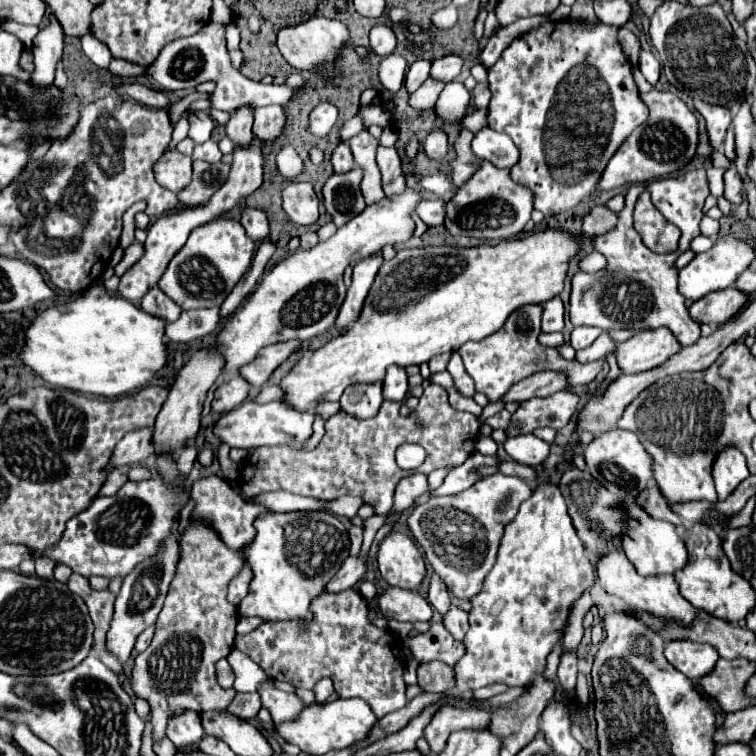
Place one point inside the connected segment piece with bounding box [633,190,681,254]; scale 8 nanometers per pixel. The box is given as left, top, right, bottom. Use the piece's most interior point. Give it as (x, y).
(661, 236)

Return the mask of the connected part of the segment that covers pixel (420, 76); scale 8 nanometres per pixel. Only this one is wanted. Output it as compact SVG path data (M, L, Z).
M417 60L409 66L404 80L404 85L409 94L413 94L429 78L429 68L431 68L429 60Z

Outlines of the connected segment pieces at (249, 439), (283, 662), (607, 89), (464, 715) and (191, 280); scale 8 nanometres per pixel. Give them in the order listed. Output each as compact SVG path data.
M243 402L235 410L227 412L215 426L215 434L221 442L233 448L259 448L259 446L291 446L291 444L305 444L313 430L313 414L311 412L291 412L283 402Z
M353 588L339 594L321 594L311 600L311 622L309 620L287 620L287 622L265 622L247 636L237 636L235 648L257 662L271 680L289 682L295 688L311 690L321 678L331 678L335 682L335 692L339 698L361 698L365 700L375 716L383 718L407 704L405 682L403 682L403 644L389 630L381 630L367 620L367 600L359 596Z
M547 20L539 28L513 40L499 62L489 70L489 90L493 94L487 114L489 128L509 134L519 148L521 156L511 168L511 178L517 184L531 188L535 210L545 216L571 210L581 200L589 198L611 156L623 140L643 124L643 120L647 120L649 110L639 98L639 90L631 74L631 62L623 54L617 32L619 28L599 20Z
M445 704L443 708L439 708L433 718L431 724L425 726L423 736L431 746L433 754L439 754L445 744L447 738L453 730L463 730L463 728L485 728L491 722L491 714L485 710L463 710L463 708L455 708Z
M215 218L209 224L201 224L191 230L185 246L173 256L157 286L183 310L221 306L251 266L253 254L255 242L237 220Z

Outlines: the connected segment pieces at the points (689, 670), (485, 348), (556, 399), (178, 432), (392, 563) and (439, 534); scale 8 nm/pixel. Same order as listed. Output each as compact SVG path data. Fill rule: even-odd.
M669 640L663 654L679 672L683 672L693 682L699 680L699 676L705 676L719 660L715 648L691 640Z
M525 304L517 308L515 312L509 314L505 320L503 328L493 332L491 336L479 340L479 342L467 342L463 344L457 352L465 360L465 370L467 374L475 380L475 390L483 392L491 402L497 402L511 384L541 372L541 370L555 370L555 372L567 372L567 386L581 386L589 384L597 378L601 372L603 360L591 362L591 364L579 364L579 362L569 362L555 348L545 348L537 342L537 336L541 332L541 312L543 304Z
M569 390L557 392L547 398L525 400L511 416L511 422L507 426L507 436L529 434L541 426L561 430L577 412L577 402L579 402L579 396Z
M207 346L197 352L179 372L167 402L163 404L163 410L157 416L157 422L153 426L151 444L155 448L155 454L175 454L177 450L183 450L187 442L197 438L197 432L201 428L201 410L205 402L207 392L219 376L219 360L215 356L207 356Z
M389 532L377 550L377 566L389 586L417 590L425 576L425 560L403 532Z
M491 474L469 490L455 496L435 496L415 506L409 514L409 530L425 550L431 568L443 578L455 598L469 600L481 592L483 576L493 568L503 528L519 510L519 504L531 496L531 486L519 476ZM501 504L507 504L501 512Z

